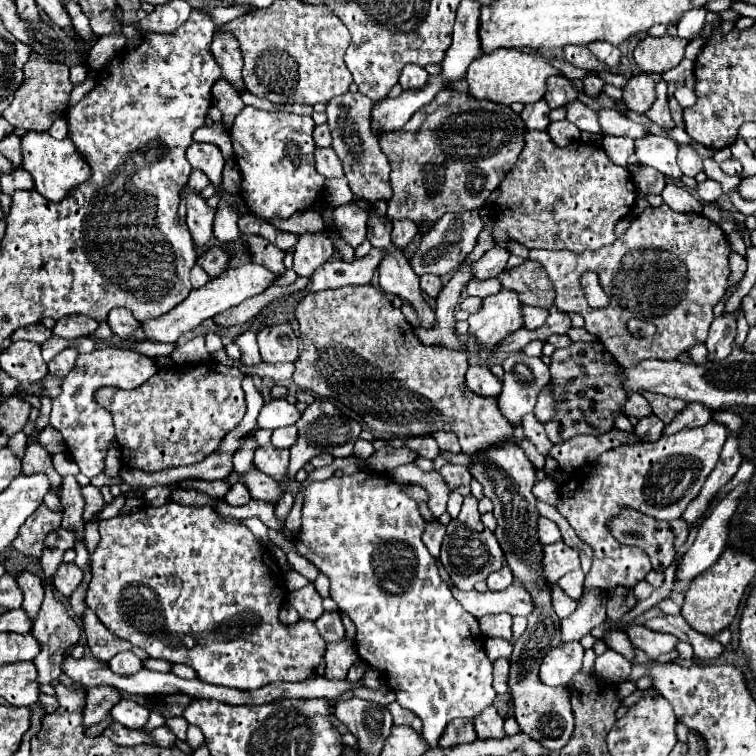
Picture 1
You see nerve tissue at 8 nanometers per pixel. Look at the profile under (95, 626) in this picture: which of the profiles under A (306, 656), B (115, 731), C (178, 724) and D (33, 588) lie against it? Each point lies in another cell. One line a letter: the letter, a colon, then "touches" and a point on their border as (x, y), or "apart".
A: touches (106, 627)
B: apart
C: apart
D: apart

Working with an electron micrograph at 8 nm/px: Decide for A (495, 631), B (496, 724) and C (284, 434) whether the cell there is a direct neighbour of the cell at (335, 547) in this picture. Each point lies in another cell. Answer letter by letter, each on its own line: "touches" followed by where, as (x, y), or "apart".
A: touches (480, 629)
B: touches (482, 710)
C: apart

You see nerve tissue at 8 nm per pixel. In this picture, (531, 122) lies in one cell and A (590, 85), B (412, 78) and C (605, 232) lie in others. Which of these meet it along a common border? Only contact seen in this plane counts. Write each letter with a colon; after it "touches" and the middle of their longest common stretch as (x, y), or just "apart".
A: apart
B: apart
C: touches (536, 130)

